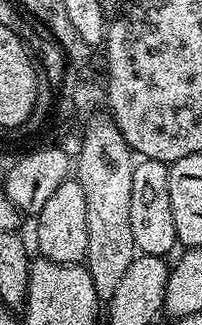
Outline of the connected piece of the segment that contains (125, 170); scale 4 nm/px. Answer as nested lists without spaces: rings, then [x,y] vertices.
[[[103,114],[97,120],[92,120],[84,128],[84,137],[80,140],[80,157],[74,160],[74,176],[79,180],[86,194],[86,267],[90,278],[94,278],[96,297],[101,302],[114,298],[114,290],[118,290],[118,282],[130,270],[130,262],[138,255],[134,233],[130,230],[130,182],[134,167],[134,153],[126,142],[122,130],[116,125],[111,115]]]

